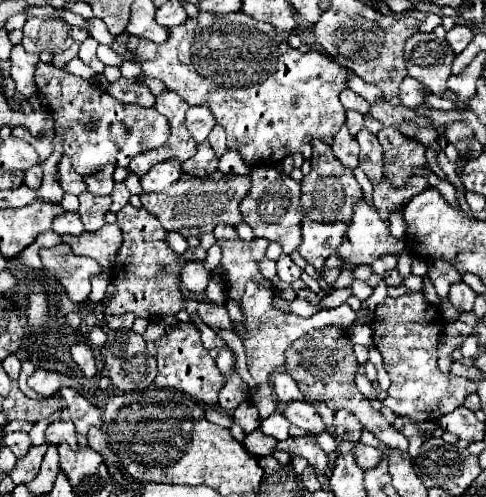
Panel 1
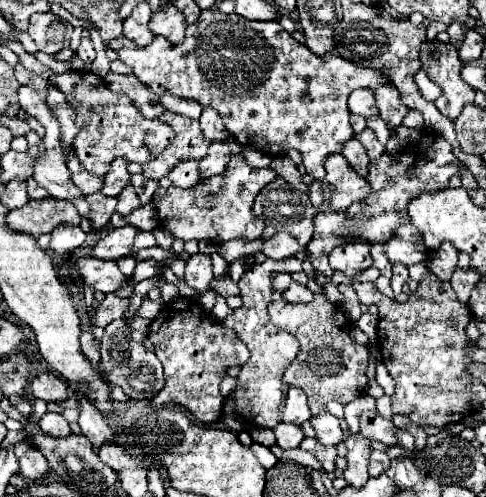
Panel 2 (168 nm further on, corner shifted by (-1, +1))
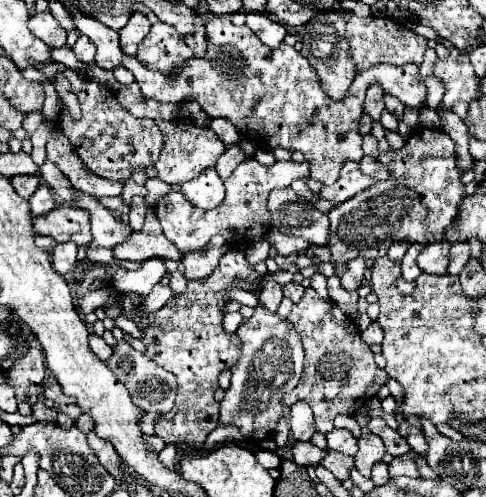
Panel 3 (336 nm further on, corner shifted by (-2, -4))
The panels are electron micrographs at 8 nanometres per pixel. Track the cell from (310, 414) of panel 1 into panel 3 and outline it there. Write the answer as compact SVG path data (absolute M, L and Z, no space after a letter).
M334 429L326 435L326 439L328 439L328 449L340 451L340 453L346 453L346 455L356 455L358 441L348 429Z

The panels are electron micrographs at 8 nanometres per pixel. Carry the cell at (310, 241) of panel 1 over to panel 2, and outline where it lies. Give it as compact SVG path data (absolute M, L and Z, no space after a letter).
M423 132L417 142L411 142L405 147L399 160L389 158L385 152L379 162L369 164L369 172L371 172L371 194L367 196L367 200L353 204L345 212L323 212L313 218L315 234L307 244L307 258L315 272L325 276L333 274L327 256L337 244L347 244L349 240L373 240L373 244L389 240L389 236L397 230L397 226L409 220L407 204L423 192L445 190L449 186L449 178L461 174L463 166L453 156L453 148L447 140L443 140L435 132Z

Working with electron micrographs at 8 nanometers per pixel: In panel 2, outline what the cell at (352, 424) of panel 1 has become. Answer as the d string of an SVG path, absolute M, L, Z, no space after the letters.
M363 412L359 416L359 434L369 438L369 440L377 440L383 442L387 446L395 444L393 432L395 432L395 424L385 420L383 416L379 416L377 412Z

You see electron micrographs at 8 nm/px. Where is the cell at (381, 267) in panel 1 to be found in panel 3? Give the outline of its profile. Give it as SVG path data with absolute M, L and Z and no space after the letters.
M440 241L440 243L430 243L422 249L418 257L418 267L424 273L434 273L434 275L446 275L448 271L448 249L450 241Z

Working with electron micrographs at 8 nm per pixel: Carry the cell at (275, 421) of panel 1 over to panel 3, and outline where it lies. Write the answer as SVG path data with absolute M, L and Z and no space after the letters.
M298 441L292 447L292 457L296 465L302 467L310 467L310 465L320 465L320 461L328 455L328 451L318 449L316 445L312 445L310 441Z

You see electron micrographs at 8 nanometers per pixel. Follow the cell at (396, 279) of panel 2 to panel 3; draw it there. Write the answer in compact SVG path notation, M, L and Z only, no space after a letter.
M412 243L410 245L410 251L404 255L400 267L402 267L402 275L406 281L414 281L418 275L420 275L420 267L416 263L418 255L420 255L420 249L422 249L422 243Z

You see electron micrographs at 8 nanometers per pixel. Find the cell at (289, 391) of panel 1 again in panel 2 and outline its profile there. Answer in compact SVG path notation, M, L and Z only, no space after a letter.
M291 386L287 390L287 398L283 406L283 420L293 422L293 424L303 424L309 420L309 416L311 416L311 410L307 406L305 392L301 392L301 388Z

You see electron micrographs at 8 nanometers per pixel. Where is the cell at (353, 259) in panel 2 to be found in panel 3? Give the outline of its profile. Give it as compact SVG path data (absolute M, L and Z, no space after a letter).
M354 259L354 261L350 261L350 265L346 267L346 275L340 277L342 287L348 289L348 291L356 291L356 289L362 285L364 269L366 269L364 259Z

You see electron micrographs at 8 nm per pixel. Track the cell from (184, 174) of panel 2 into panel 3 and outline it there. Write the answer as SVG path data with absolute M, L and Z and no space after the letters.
M212 167L206 169L206 173L200 173L194 181L186 181L180 187L182 193L200 209L214 209L224 201L224 183Z

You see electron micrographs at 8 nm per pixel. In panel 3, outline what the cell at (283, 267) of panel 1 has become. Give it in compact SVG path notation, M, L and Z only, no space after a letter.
M266 281L266 285L262 287L262 291L260 291L260 295L258 295L258 299L262 301L262 307L266 309L266 311L270 311L270 313L276 313L276 309L278 309L278 305L280 305L280 301L284 299L284 295L282 295L282 285L280 283L276 283L276 281Z

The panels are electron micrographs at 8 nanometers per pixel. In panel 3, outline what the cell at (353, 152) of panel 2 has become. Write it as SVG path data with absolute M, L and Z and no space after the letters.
M364 157L362 163L360 163L360 169L362 169L362 173L374 177L376 181L386 181L390 177L388 167L384 163L380 163L378 159L374 159L374 157Z

